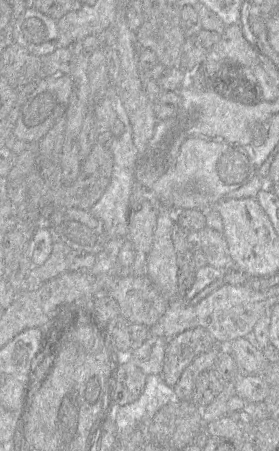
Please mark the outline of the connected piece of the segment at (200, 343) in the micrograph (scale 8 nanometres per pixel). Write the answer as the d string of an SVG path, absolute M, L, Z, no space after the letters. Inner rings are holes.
M201 327L185 330L169 339L160 373L164 382L173 387L193 359L209 351L215 343L212 335Z

